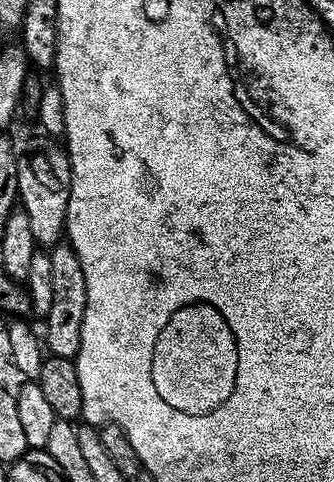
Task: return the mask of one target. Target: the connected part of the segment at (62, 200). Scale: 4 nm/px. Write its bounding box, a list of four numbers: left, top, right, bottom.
[18,136,70,248]

